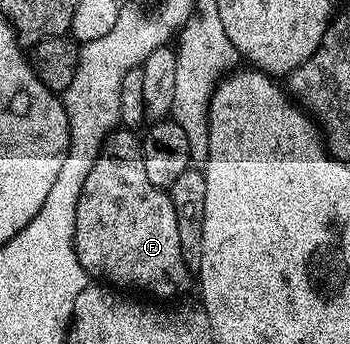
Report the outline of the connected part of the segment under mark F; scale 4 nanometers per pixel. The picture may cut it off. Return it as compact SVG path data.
M118 128L105 136L99 156L95 160L95 164L91 164L91 172L87 172L87 180L83 180L83 190L75 208L73 247L77 253L79 264L85 269L85 273L94 279L104 280L113 288L125 288L121 286L129 285L133 290L142 290L143 293L154 294L157 298L173 298L189 282L189 266L185 263L187 251L181 246L181 241L179 240L179 224L177 223L175 208L171 204L168 193L158 188L155 184L151 184L151 179L147 177L147 168L143 168L143 160L145 158L141 155L142 143L139 141L138 135L136 138L133 134L136 133L132 129Z

